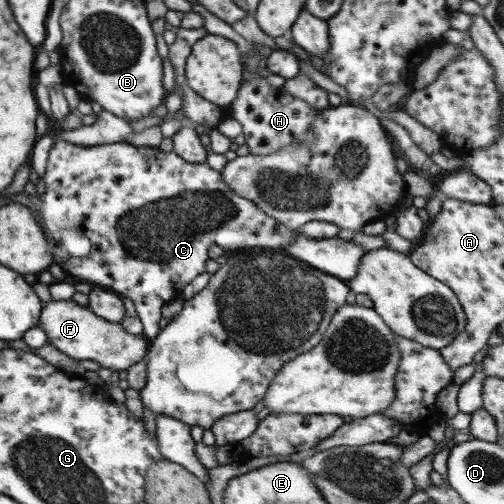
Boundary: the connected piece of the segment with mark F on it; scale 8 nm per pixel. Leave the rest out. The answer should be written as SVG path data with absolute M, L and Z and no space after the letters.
M71 298L46 302L41 308L39 328L45 332L47 342L65 356L75 360L92 360L111 371L126 370L129 365L147 357L148 353L149 338L125 332L120 323L117 325L103 320L86 306L77 305Z

